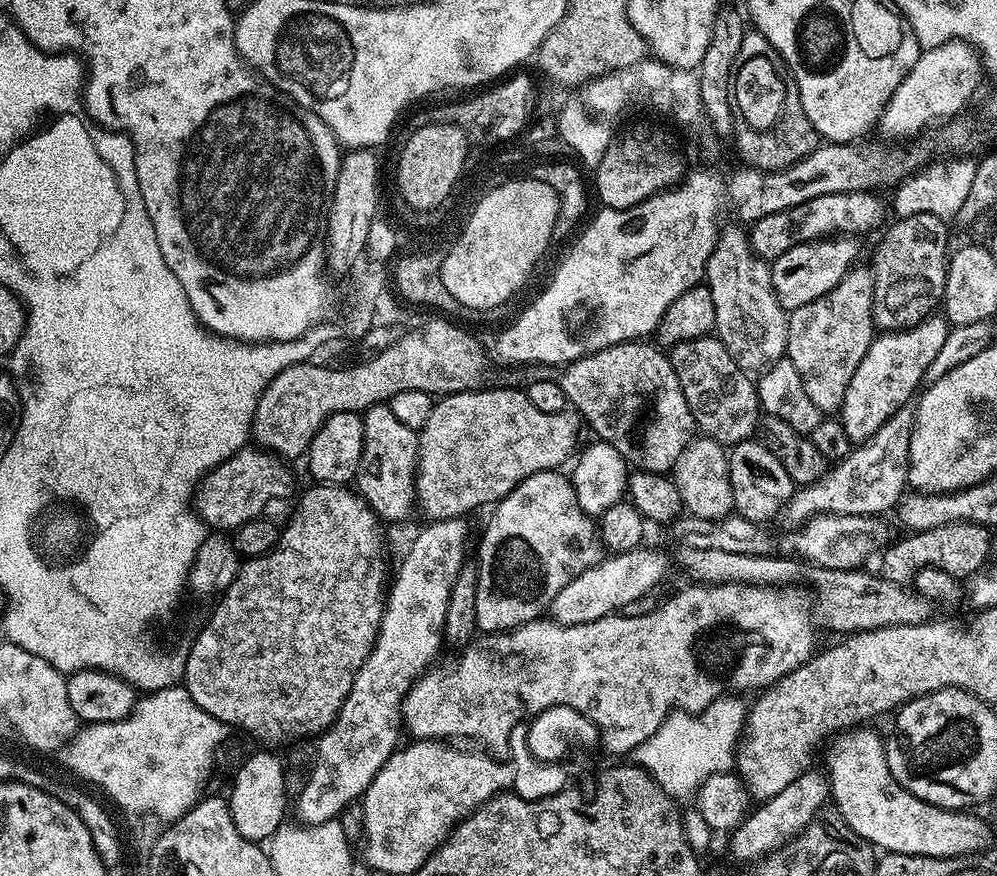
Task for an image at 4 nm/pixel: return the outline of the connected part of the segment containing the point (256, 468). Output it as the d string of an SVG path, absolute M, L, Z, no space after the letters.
M245 446L226 462L207 472L194 497L194 508L201 520L255 520L271 500L284 500L292 492L292 472L280 456L260 446Z

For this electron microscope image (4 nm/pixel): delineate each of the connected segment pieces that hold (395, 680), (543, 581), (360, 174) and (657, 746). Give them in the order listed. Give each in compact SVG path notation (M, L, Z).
M457 518L425 523L425 528L413 538L412 545L409 546L408 553L400 564L400 569L397 572L395 569L394 579L386 596L384 617L380 623L378 638L366 662L362 662L342 710L315 745L312 773L309 774L308 781L300 792L300 812L309 825L337 819L341 815L339 812L351 800L359 801L370 786L370 782L374 782L378 770L382 770L382 766L391 758L393 752L397 751L401 743L400 728L406 694L413 684L429 671L431 664L428 663L439 654L444 644L444 623L446 606L450 602L450 590L466 563L467 556L464 555L468 552L468 522L467 519Z
M555 470L530 474L491 509L492 517L484 528L484 537L480 540L480 560L478 559L480 573L476 627L481 633L506 632L537 619L543 613L540 611L543 608L545 611L551 605L562 586L600 563L602 545L597 521L582 510L571 479L562 473L563 471Z
M357 148L349 151L340 162L332 202L328 205L326 264L342 274L348 274L352 265L361 259L367 231L378 216L376 195L380 192L380 164L376 154L367 148Z
M728 694L726 704L716 699L712 705L718 710L710 718L707 710L706 714L702 714L702 718L697 718L695 714L686 718L686 711L674 710L674 718L666 717L656 733L646 738L634 751L635 763L643 768L673 801L680 802L683 796L689 797L695 793L707 776L713 776L716 772L733 771L734 751L744 731L746 704L735 695Z

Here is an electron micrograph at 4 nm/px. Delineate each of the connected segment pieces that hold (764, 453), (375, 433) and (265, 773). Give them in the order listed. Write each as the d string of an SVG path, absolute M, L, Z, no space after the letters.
M753 438L731 445L728 452L728 473L734 494L732 507L735 515L753 520L755 524L772 522L768 520L774 519L792 499L794 485L790 474L786 474L782 462L778 462L778 458L774 458L774 454L770 454L770 450L766 450L759 439Z
M387 403L374 404L362 416L364 441L362 458L354 481L355 491L375 510L381 521L400 520L416 501L416 457L420 455L418 433L402 426Z
M260 751L264 752L256 752L253 756L246 757L244 765L237 770L236 777L232 780L232 796L227 797L227 802L230 806L234 826L238 826L238 834L242 834L242 838L257 842L268 842L272 839L280 824L285 823L284 811L288 808L288 784L284 781L284 764L272 753L275 751Z

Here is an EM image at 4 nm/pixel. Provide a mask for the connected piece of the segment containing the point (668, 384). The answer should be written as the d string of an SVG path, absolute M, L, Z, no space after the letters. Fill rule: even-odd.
M629 342L603 348L563 365L558 379L569 405L583 417L587 427L589 424L603 443L614 446L614 450L618 450L618 454L622 454L633 469L668 474L675 469L680 453L692 443L697 427L690 414L690 406L686 406L671 359L659 347L649 344Z

